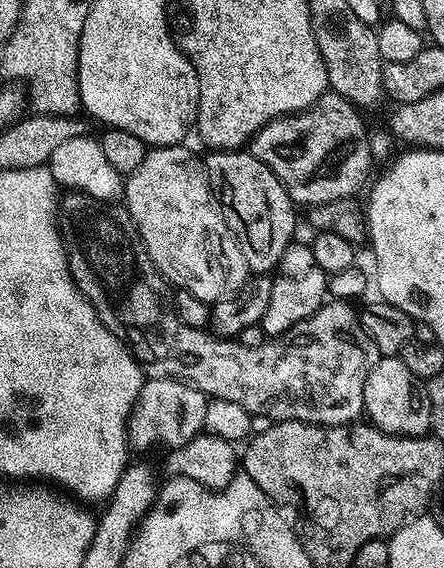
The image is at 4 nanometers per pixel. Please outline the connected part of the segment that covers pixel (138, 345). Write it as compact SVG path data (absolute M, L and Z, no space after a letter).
M68 190L66 193L58 196L57 222L59 224L59 235L63 239L63 250L67 253L67 267L71 270L71 276L77 285L77 289L87 298L89 305L93 305L97 317L101 317L103 324L106 325L117 338L122 339L123 342L130 347L131 354L134 355L135 360L138 361L140 367L143 368L144 376L146 376L147 379L179 379L183 383L189 383L191 386L201 389L211 399L234 401L236 405L241 405L241 409L248 411L251 416L259 417L259 415L264 415L267 421L288 419L289 421L301 421L302 423L317 423L321 427L341 427L354 424L356 420L358 420L355 418L357 418L358 415L362 416L364 414L363 398L365 397L365 377L369 377L369 369L373 369L373 365L377 365L377 361L381 356L377 345L367 336L365 329L359 324L359 316L356 308L351 308L354 306L352 306L350 302L324 302L323 306L317 309L317 313L313 313L305 321L293 325L293 329L289 329L283 335L268 338L261 345L246 347L245 345L241 345L234 338L220 337L218 334L212 333L210 330L202 327L190 327L179 319L179 312L176 311L173 306L173 295L169 290L169 284L153 265L153 261L141 241L139 231L135 228L135 222L132 221L131 214L127 212L126 206L120 205L115 201L106 203L100 199L94 199L85 194L84 191Z

